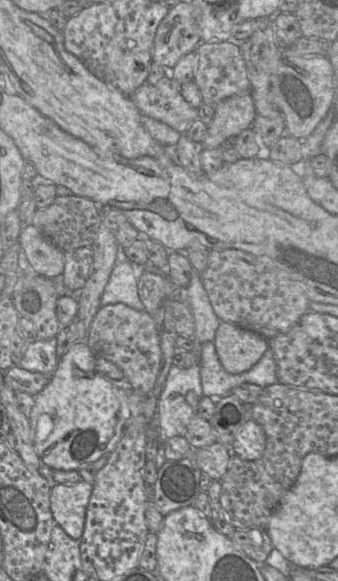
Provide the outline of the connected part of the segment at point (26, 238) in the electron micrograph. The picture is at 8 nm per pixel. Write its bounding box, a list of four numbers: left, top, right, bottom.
[18,224,64,278]

